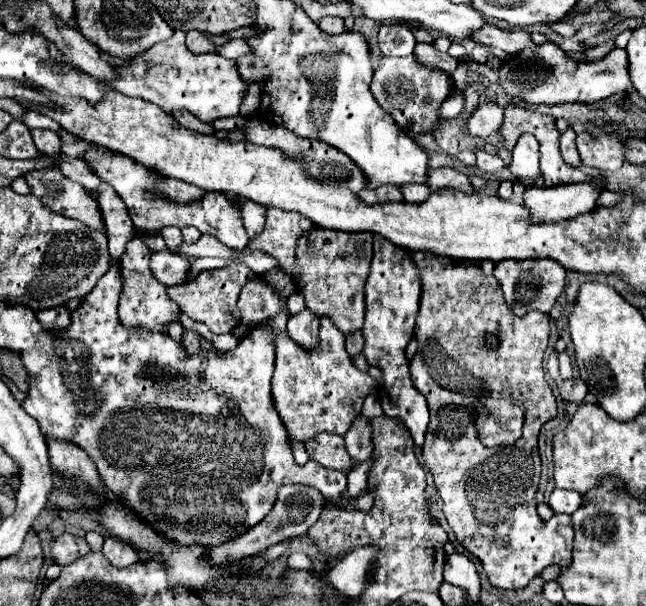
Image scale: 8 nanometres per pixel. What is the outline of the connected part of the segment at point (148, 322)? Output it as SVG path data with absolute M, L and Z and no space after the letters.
M138 235L126 243L126 253L124 253L122 261L120 261L120 271L124 275L124 289L122 289L122 295L120 295L118 315L120 315L120 321L126 327L148 327L150 331L166 333L166 325L172 323L172 321L178 321L180 309L166 295L166 287L160 285L152 277L150 267L148 267L150 255L152 255L152 251L144 243L144 239L140 239Z

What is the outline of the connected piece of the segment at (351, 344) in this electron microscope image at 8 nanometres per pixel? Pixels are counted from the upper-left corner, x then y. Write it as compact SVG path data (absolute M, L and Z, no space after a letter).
M354 333L346 337L346 351L352 359L356 359L362 353L362 333Z

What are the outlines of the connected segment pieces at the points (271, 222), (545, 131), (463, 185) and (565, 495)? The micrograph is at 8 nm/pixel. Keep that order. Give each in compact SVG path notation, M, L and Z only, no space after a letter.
M268 207L264 231L252 239L246 251L264 251L280 261L280 271L292 277L294 273L294 247L302 231L310 229L312 223L300 213L288 213L276 207Z
M508 103L504 107L504 123L502 123L502 129L500 129L504 149L512 151L512 147L516 145L516 141L522 133L532 133L540 143L540 169L542 169L542 177L544 177L546 187L562 185L562 183L578 183L580 181L578 169L566 165L562 155L560 155L560 131L556 129L556 119L552 115L544 115L540 111L522 107L518 103Z
M452 167L430 169L426 185L430 187L430 191L436 191L436 189L458 189L458 191L464 191L464 193L474 193L470 177L466 177L464 173L452 169Z
M554 489L548 503L556 513L568 513L572 515L580 507L582 495L576 491L564 491L564 489Z

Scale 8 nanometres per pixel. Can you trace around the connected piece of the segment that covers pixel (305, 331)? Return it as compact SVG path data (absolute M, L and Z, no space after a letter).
M304 309L296 317L288 319L288 337L292 337L292 341L296 341L296 345L312 351L320 343L318 325L320 325L318 317L312 315L312 311Z

